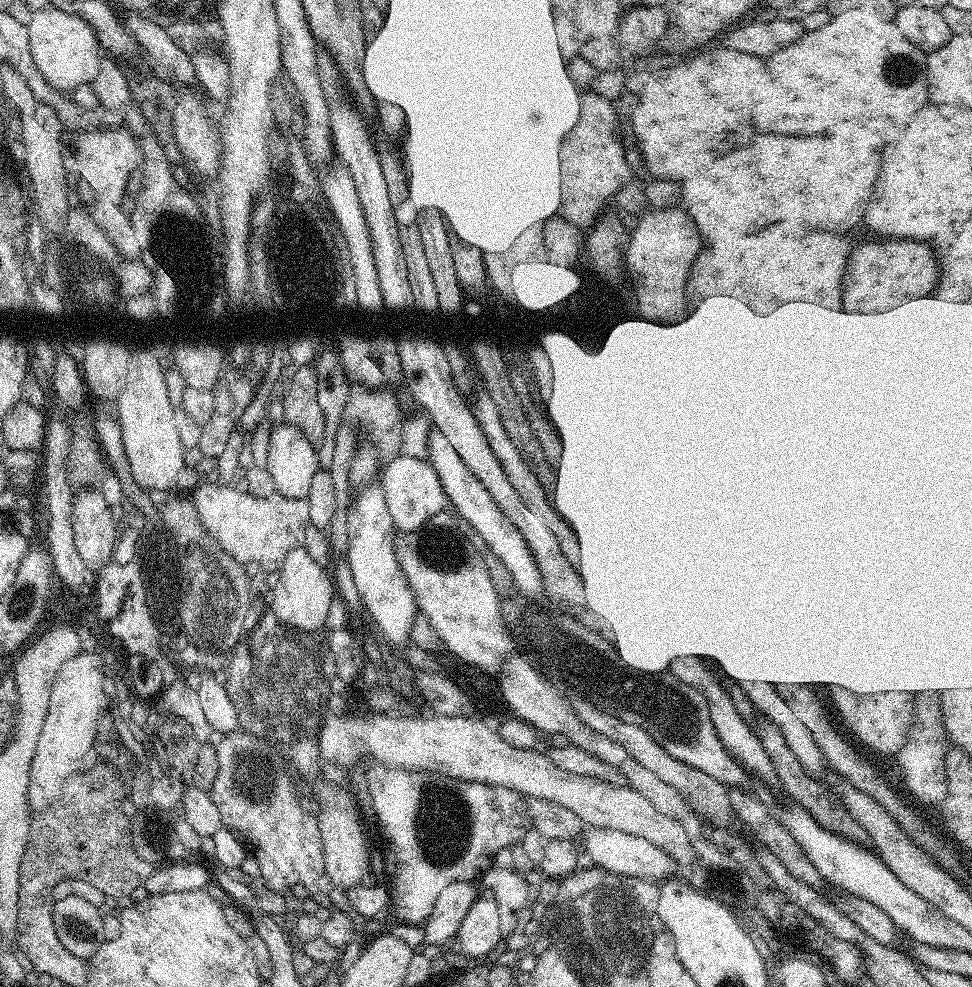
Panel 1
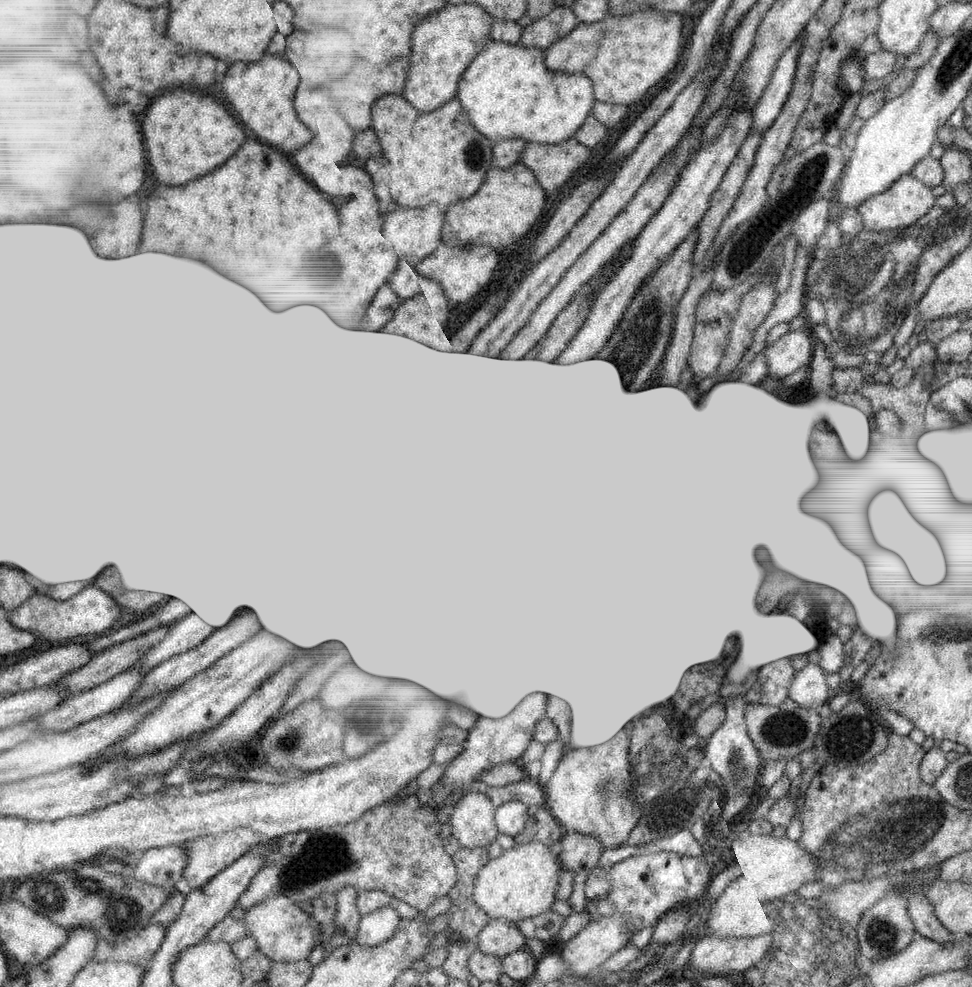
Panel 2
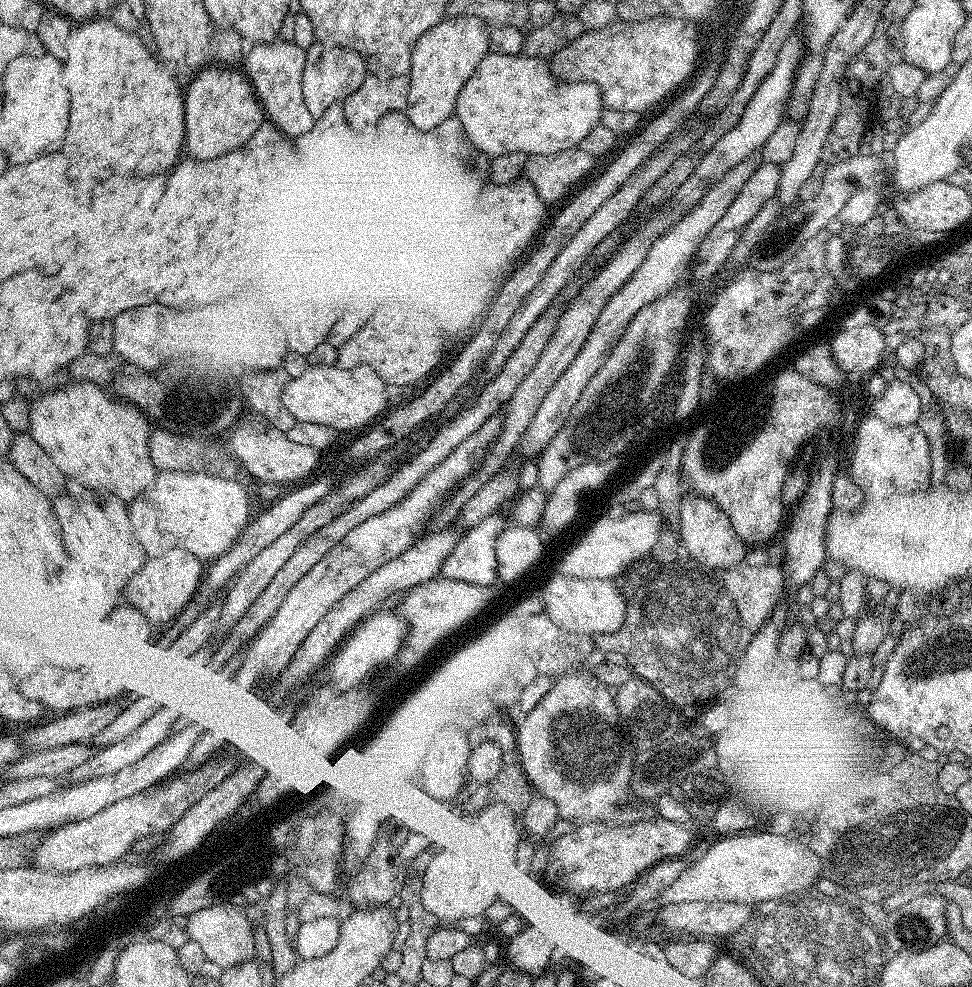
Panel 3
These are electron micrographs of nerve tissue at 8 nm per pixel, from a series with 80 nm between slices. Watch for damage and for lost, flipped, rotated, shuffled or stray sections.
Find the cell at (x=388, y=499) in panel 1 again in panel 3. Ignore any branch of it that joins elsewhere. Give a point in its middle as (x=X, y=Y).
(x=524, y=558)

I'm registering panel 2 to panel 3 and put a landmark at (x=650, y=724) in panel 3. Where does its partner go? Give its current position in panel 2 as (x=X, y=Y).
(x=666, y=757)

